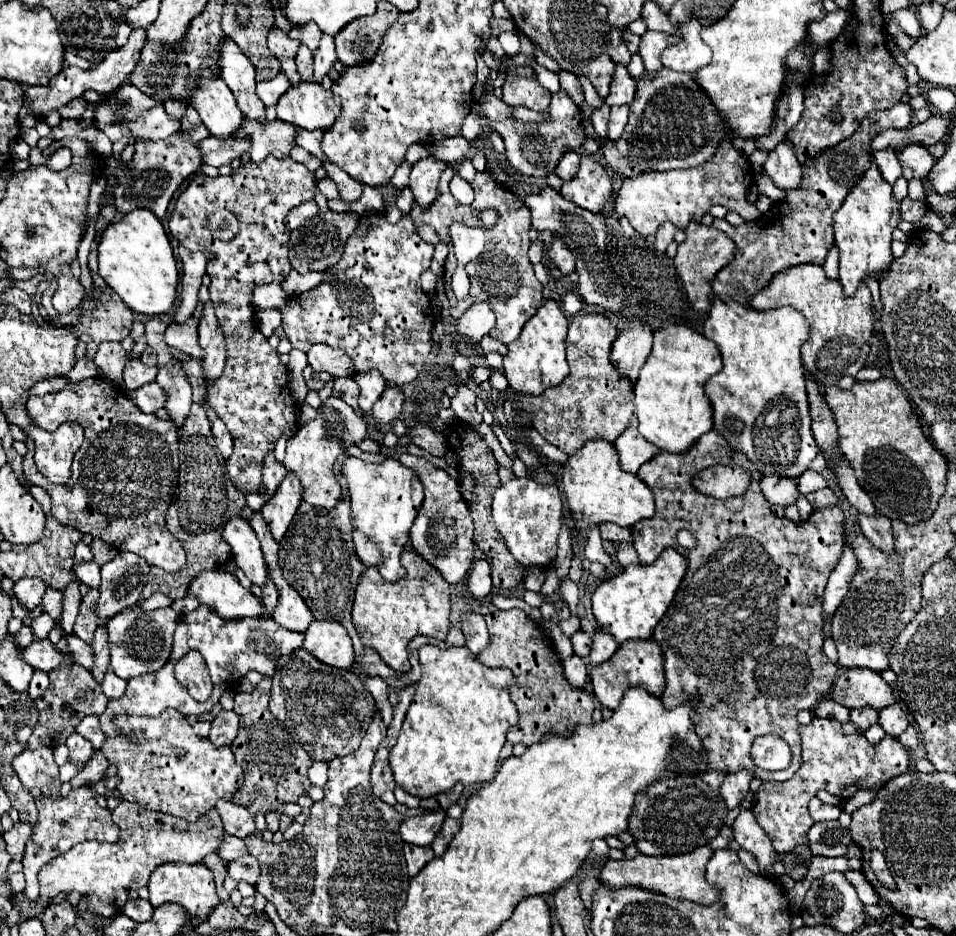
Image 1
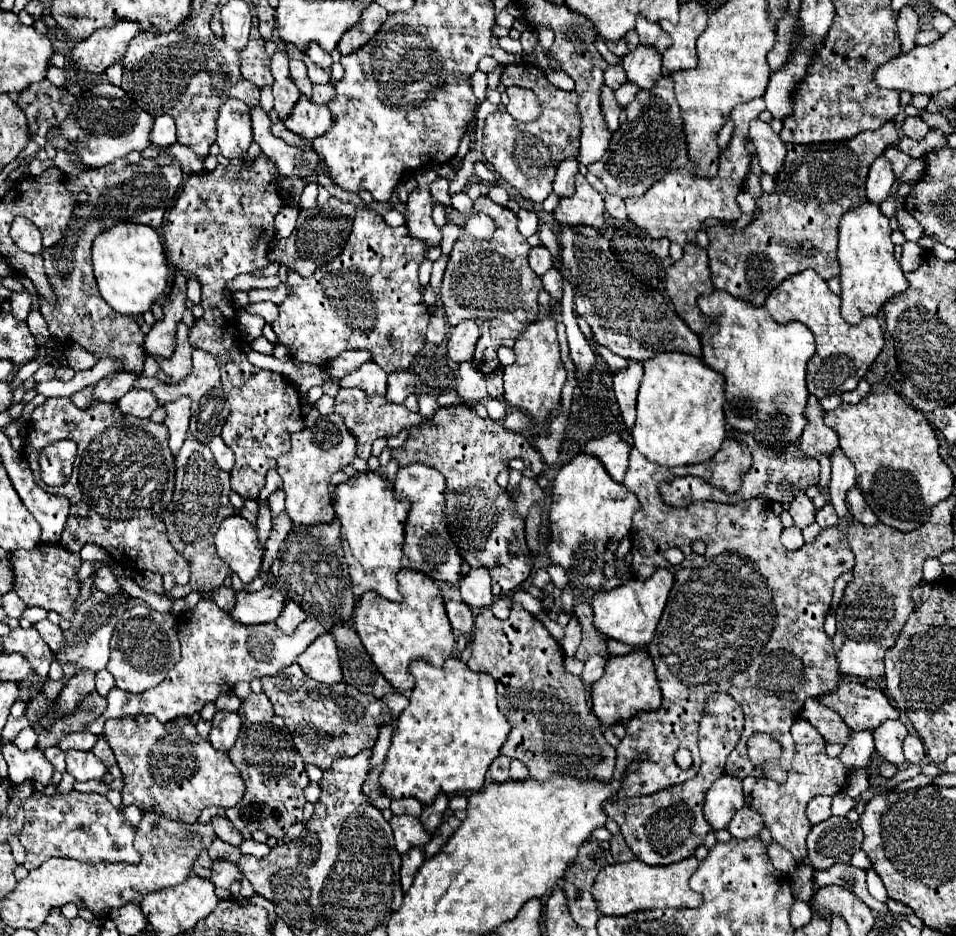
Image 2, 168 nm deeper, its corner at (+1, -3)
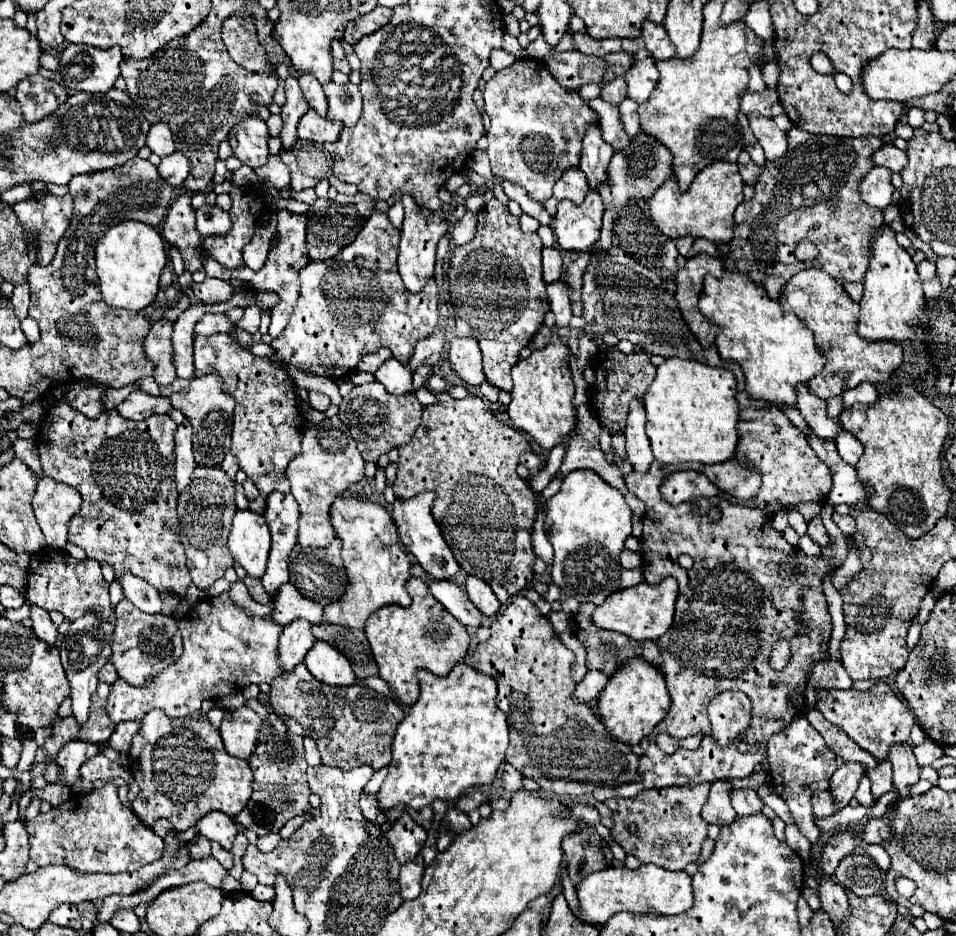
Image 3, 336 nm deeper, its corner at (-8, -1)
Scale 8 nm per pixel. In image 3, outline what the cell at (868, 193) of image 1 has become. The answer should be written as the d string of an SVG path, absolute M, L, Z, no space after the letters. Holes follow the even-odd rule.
M882 226L872 232L870 242L870 262L864 276L864 294L860 300L860 320L858 334L866 340L894 340L894 342L914 342L916 328L924 322L924 292L922 282L916 272L912 256L898 246L896 232L890 226Z

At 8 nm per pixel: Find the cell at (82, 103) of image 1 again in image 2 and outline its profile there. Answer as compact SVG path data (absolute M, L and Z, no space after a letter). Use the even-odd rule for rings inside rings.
M49 80L35 82L19 94L17 106L23 110L29 134L41 150L45 148L47 130L65 118L65 112L69 112L69 104L73 104L73 100L77 100L75 94L51 84Z

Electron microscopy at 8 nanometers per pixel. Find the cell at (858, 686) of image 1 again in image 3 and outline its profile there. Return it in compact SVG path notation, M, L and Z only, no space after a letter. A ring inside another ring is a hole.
M874 684L868 692L850 690L824 690L820 692L816 708L836 726L840 726L858 746L874 754L876 760L886 760L888 748L896 742L908 742L910 730L914 726L914 714L910 708L898 700L898 696L886 684Z

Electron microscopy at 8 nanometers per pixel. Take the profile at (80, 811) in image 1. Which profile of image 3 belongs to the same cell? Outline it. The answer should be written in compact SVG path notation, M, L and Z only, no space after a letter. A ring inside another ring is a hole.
M110 782L100 790L80 796L80 800L74 800L74 806L62 804L40 812L34 820L26 822L26 830L30 836L30 860L38 866L68 864L82 872L120 874L158 860L164 850L162 838L146 828L132 808L120 802L116 786Z

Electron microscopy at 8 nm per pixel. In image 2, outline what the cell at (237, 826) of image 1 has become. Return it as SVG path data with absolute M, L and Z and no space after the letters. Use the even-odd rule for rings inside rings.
M213 816L211 818L211 826L213 826L213 832L217 838L221 838L223 842L231 844L231 846L239 846L243 842L241 834L237 832L237 828L233 828L233 824L229 824L227 818L221 818L221 816Z

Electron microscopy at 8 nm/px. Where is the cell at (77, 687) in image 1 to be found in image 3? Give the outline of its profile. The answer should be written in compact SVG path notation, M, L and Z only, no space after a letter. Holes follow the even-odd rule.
M100 684L98 690L96 690L96 694L92 696L90 718L80 728L80 740L82 742L102 744L114 732L114 724L110 722L110 718L106 714L106 698L108 696L110 696L110 686L108 684Z

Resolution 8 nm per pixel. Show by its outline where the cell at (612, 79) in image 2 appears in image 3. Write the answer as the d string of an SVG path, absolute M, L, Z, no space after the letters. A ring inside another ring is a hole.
M618 76L612 82L608 82L606 86L602 86L600 98L606 100L606 102L610 102L610 104L620 104L626 98L626 82L624 82L624 76Z

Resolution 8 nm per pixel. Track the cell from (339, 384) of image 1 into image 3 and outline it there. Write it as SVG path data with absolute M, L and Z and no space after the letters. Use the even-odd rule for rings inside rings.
M370 382L362 386L354 386L352 392L342 398L338 418L344 426L348 426L352 438L358 442L358 450L366 462L378 462L378 456L390 452L390 448L410 442L414 430L422 422L422 404L416 400L412 392L394 396L388 394L380 382Z

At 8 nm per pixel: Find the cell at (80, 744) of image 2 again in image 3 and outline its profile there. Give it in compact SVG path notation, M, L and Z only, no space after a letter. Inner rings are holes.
M72 740L66 742L66 746L62 746L56 764L62 766L62 776L60 780L68 786L72 786L78 778L80 778L80 766L84 760L96 756L100 752L98 744L90 744L90 742L82 742L82 740Z

